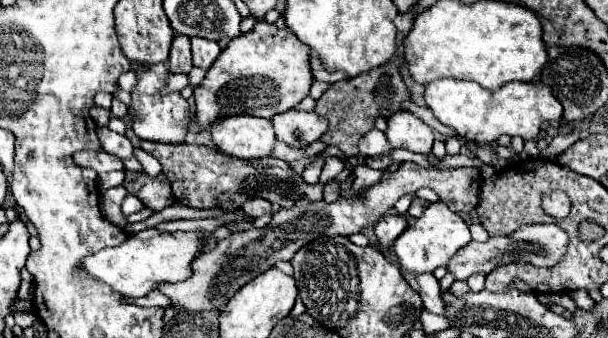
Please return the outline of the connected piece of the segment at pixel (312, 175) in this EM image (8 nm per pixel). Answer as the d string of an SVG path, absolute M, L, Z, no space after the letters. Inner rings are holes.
M324 158L307 165L301 174L303 180L309 184L317 183L319 181L323 166Z

